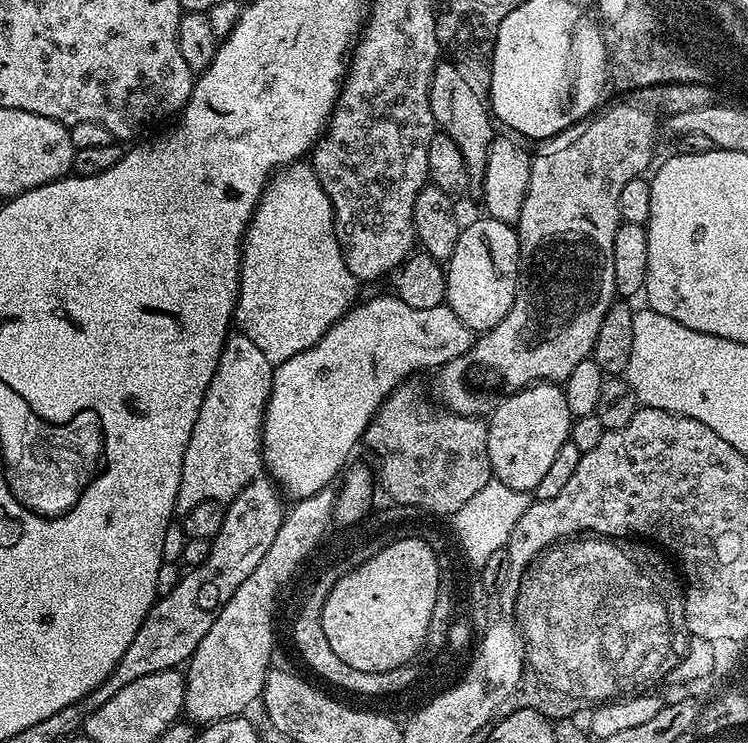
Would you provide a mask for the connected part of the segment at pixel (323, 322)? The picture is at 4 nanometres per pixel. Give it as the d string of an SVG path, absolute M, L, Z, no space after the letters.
M297 162L277 171L269 179L240 249L240 293L236 299L234 324L239 335L250 338L273 366L302 354L322 338L335 320L357 303L356 276L344 261L344 249L336 237L336 215L322 182L318 182L311 163Z

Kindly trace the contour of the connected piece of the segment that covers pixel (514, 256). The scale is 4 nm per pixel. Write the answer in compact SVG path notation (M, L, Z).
M491 218L476 220L473 224L465 223L460 229L458 246L446 262L448 277L447 305L466 322L473 333L488 332L514 306L518 281L522 275L520 266L520 235L513 225L498 222Z

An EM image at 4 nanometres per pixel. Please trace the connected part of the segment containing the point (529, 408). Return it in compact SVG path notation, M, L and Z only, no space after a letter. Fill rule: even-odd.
M541 382L531 384L529 388L523 388L512 396L505 396L493 407L486 420L490 466L492 467L493 477L501 480L503 484L514 490L531 493L538 486L538 481L545 476L546 469L554 462L558 450L562 450L562 446L569 443L572 435L573 419L570 405L566 402L566 394L559 383Z

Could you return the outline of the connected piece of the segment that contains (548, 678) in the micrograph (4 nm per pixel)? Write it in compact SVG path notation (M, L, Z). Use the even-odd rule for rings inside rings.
M584 534L579 538L568 538L563 542L553 544L526 570L526 574L522 578L522 586L518 586L514 615L516 615L514 620L518 625L520 638L524 641L525 671L528 673L528 678L532 678L534 684L538 684L538 686L534 686L536 704L542 708L542 714L551 720L569 719L582 709L617 701L639 693L643 689L640 687L650 683L663 668L665 670L675 668L676 664L686 655L690 645L690 633L684 617L682 580L673 561L659 547L648 542L637 542L632 538L619 540L595 534ZM648 596L676 596L676 600L672 600L672 604L664 604L664 608L660 608L660 604L656 604L656 608L648 608ZM652 612L672 612L672 616L676 616L676 620L672 620L672 624L664 624L664 616L652 616Z

